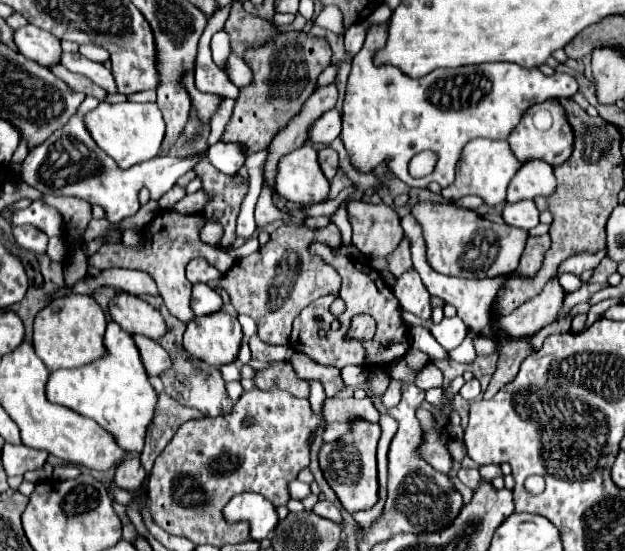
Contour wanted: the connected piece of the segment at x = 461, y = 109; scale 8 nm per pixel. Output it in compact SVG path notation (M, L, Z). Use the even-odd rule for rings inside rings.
M385 24L371 28L363 48L353 58L343 100L341 140L353 168L367 174L385 162L407 186L427 188L429 182L437 182L445 188L453 184L457 158L469 140L507 140L529 106L549 98L571 98L579 90L577 80L569 74L555 72L553 76L545 76L537 68L521 68L509 62L439 68L413 80L393 66L373 66L373 54L385 40ZM423 150L437 152L439 162L433 174L413 178L409 174L409 160Z

